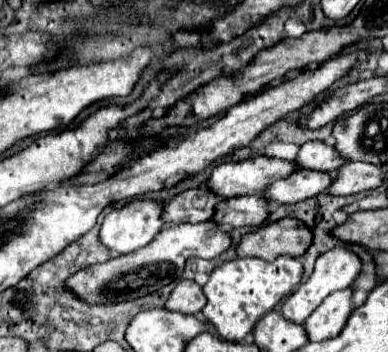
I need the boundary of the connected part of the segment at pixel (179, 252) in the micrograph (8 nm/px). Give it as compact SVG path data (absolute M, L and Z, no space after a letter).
M213 221L205 223L181 223L175 227L163 227L157 237L131 253L113 257L105 263L89 265L75 275L71 275L65 283L67 289L73 291L73 295L89 301L89 305L105 305L105 303L117 303L127 301L133 297L145 297L153 291L159 291L161 287L169 285L173 279L181 277L185 261L189 257L201 257L201 259L217 259L225 249L229 249L231 237L227 231L217 227Z

